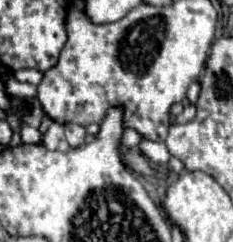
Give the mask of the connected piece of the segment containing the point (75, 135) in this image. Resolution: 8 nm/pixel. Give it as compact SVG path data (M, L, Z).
M68 123L66 125L66 139L70 143L70 147L80 147L86 139L86 129L82 125L76 123Z

